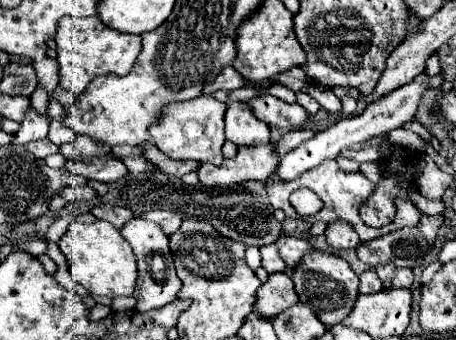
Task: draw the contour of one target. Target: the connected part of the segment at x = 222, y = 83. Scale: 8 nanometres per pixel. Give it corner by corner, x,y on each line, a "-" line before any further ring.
229,65
227,69
223,69
223,71
217,75
217,79
215,79
211,85
207,85
207,87
203,89
203,93
205,93
205,95
211,95
211,93
215,93
215,91
219,91
219,89
235,91
235,89
239,89
239,87
243,87
243,85
245,85
245,79

